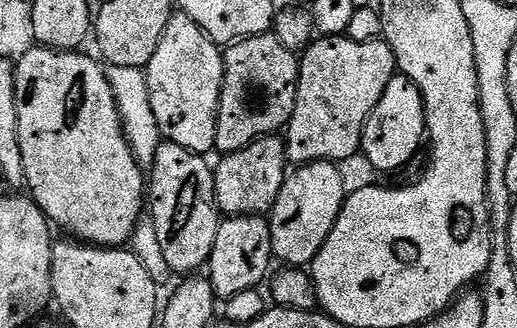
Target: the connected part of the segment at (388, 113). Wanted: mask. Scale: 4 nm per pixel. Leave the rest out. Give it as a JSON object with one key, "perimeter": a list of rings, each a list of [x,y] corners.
{"perimeter":[[[395,73],[392,80],[388,80],[388,88],[384,88],[384,96],[380,96],[380,104],[372,108],[368,120],[362,129],[362,148],[361,157],[366,157],[366,162],[374,170],[379,170],[382,174],[390,174],[393,170],[402,170],[418,154],[418,149],[423,149],[427,141],[426,132],[426,109],[420,88],[412,84],[412,80],[407,74]]]}

